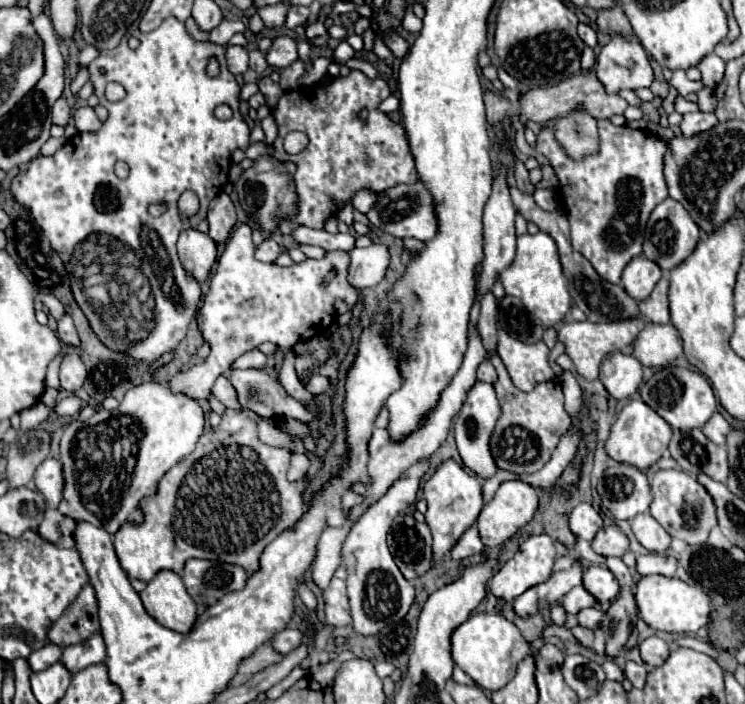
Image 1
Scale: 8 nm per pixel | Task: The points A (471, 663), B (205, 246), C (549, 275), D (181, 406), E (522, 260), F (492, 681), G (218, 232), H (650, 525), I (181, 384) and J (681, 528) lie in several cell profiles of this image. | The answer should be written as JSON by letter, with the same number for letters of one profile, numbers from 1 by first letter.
{"A":1,"B":2,"C":3,"D":4,"E":3,"F":1,"G":5,"H":6,"I":7,"J":8}

